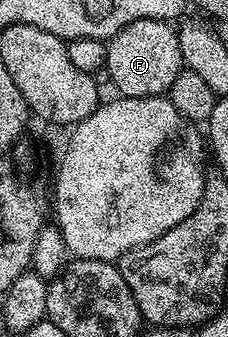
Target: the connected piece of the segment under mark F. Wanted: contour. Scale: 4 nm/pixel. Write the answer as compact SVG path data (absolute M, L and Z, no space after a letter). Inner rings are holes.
M136 20L123 30L119 30L108 41L107 62L105 67L111 72L111 85L118 88L121 96L131 98L147 98L148 96L165 96L169 91L171 82L179 78L183 71L181 62L181 43L177 37L174 25L164 20Z

